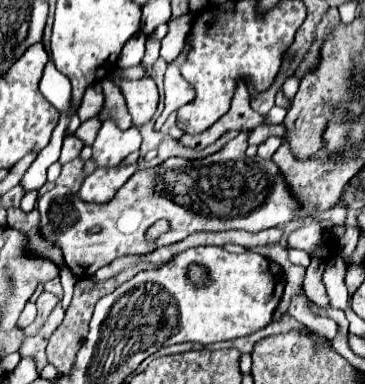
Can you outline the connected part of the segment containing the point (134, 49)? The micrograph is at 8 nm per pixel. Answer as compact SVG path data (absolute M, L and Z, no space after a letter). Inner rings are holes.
M139 32L123 46L123 52L121 52L117 64L119 66L137 66L137 64L141 64L143 54L145 54L145 34Z

